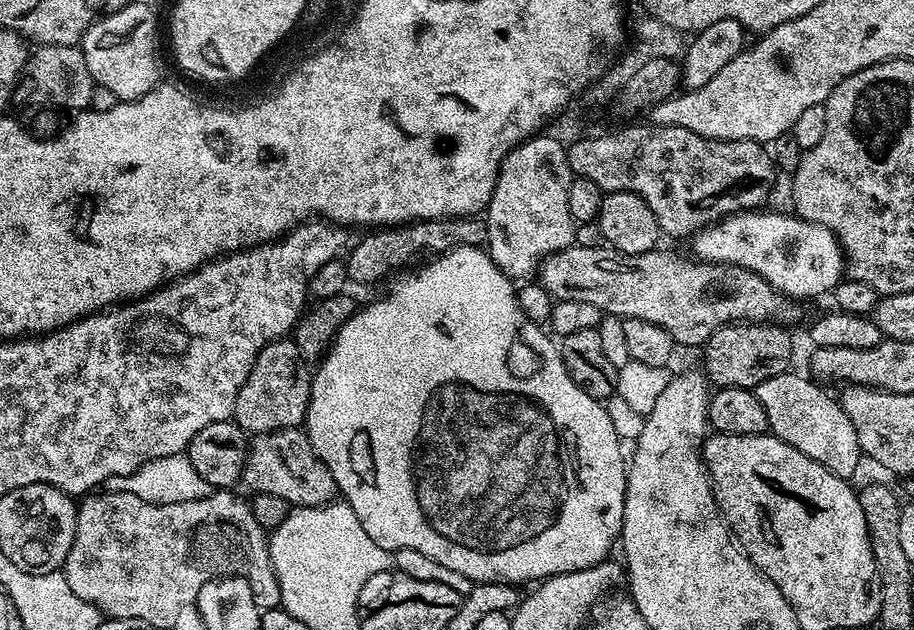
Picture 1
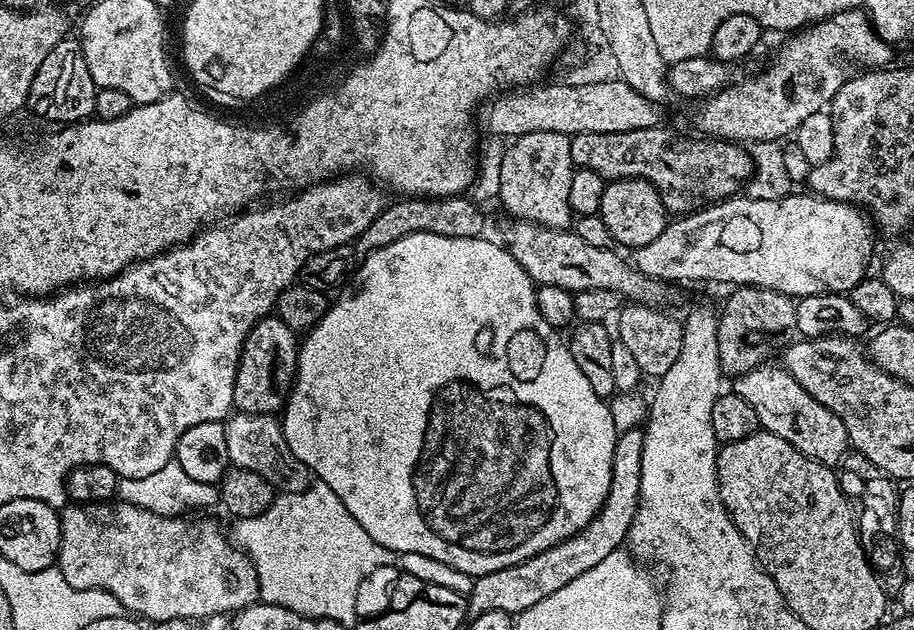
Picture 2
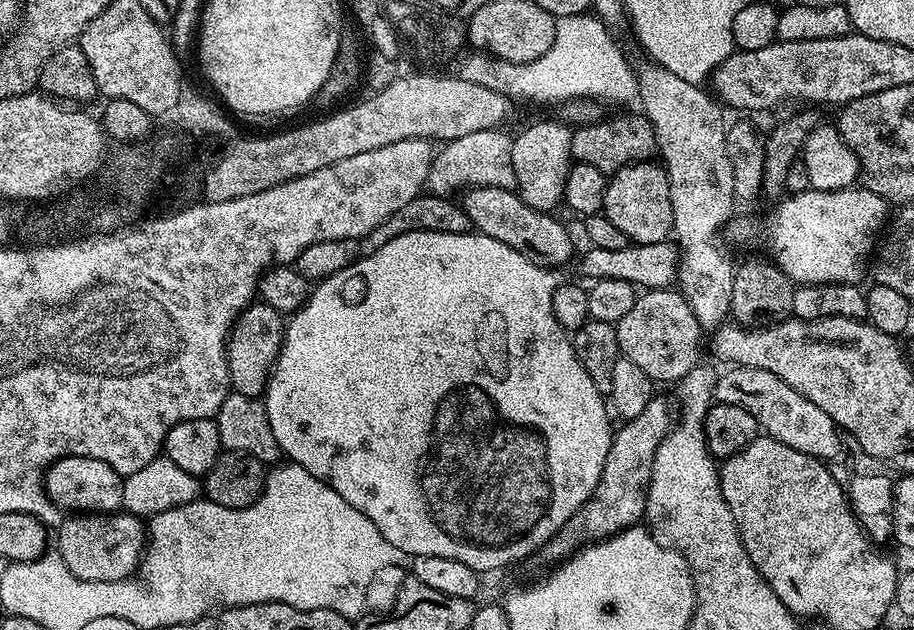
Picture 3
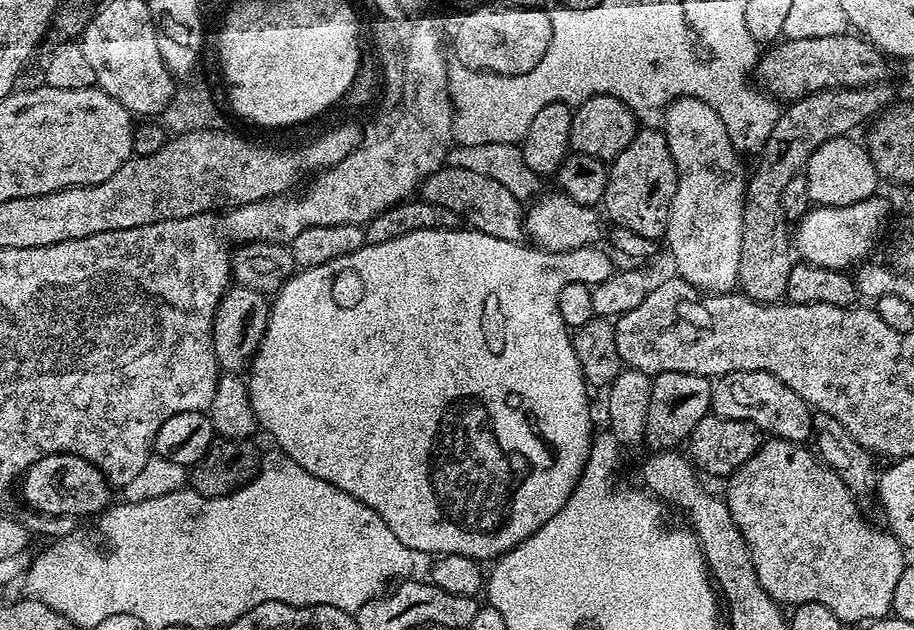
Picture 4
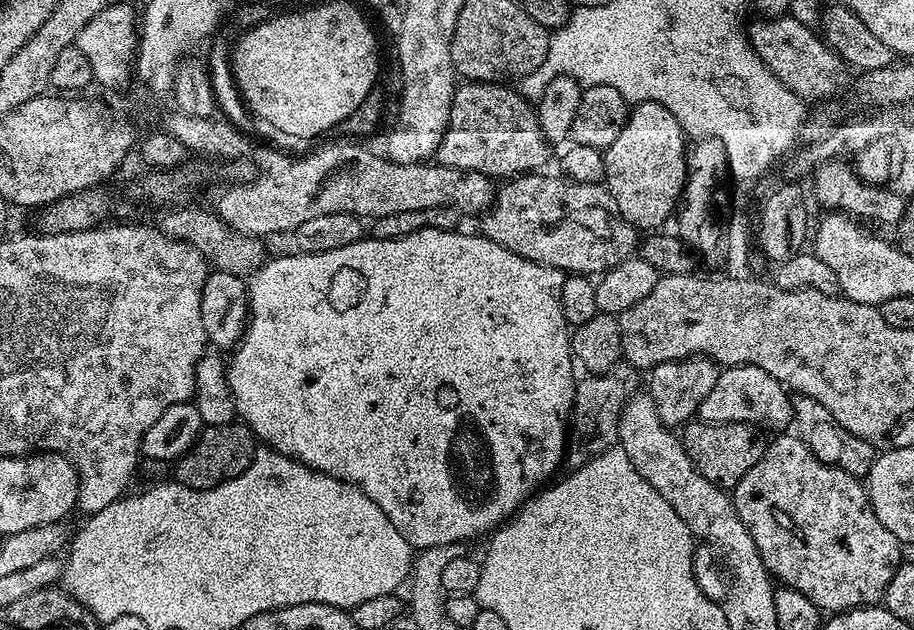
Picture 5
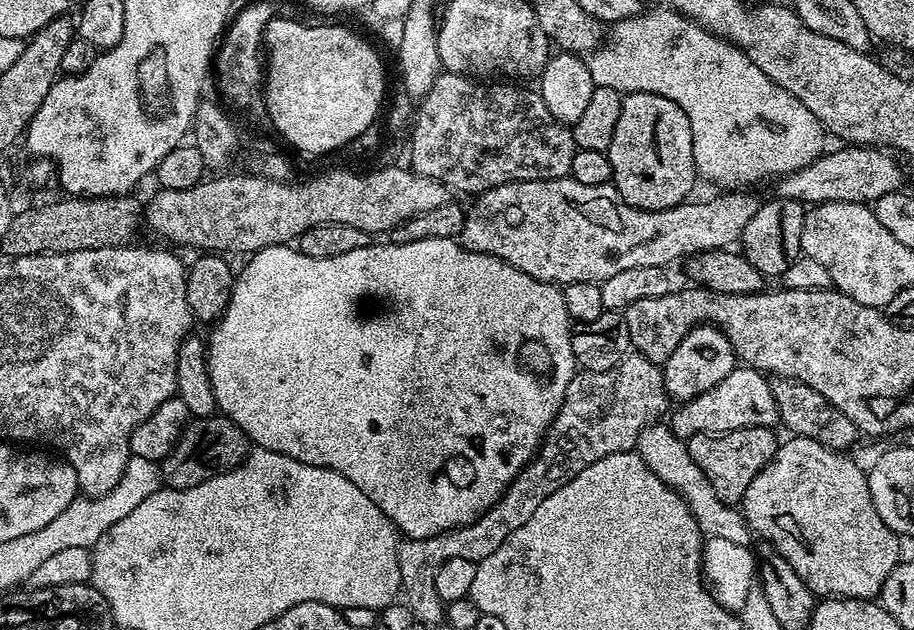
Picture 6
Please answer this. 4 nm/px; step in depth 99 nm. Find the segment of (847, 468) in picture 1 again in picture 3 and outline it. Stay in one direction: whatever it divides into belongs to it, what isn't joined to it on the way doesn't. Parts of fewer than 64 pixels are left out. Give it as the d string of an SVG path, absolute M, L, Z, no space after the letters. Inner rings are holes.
M735 366L724 371L728 372L716 376L714 396L719 403L733 404L746 410L746 414L754 414L767 435L794 450L802 450L802 454L810 454L825 462L831 461L831 456L839 454L842 433L830 414L826 414L826 410L818 410L818 406L814 406L810 398L802 398L798 390L786 386L778 374L770 374L770 370Z

